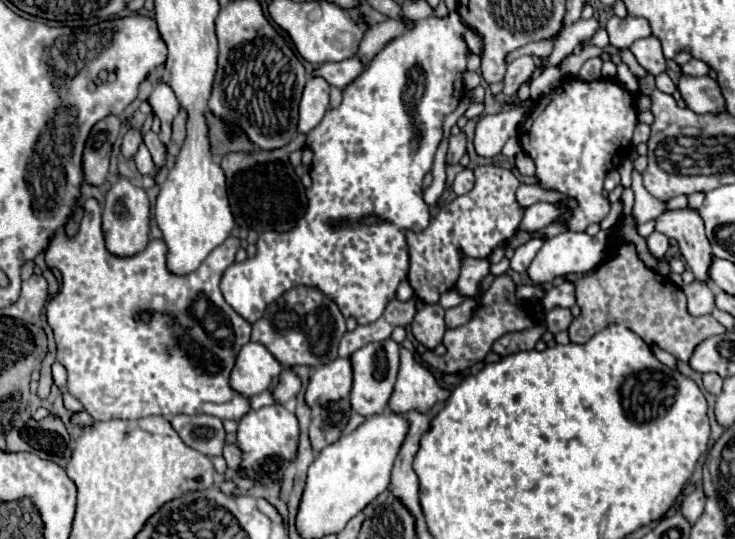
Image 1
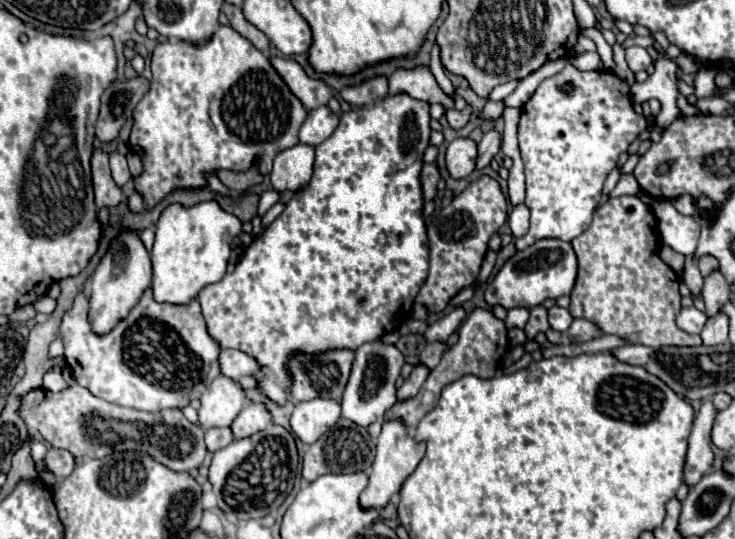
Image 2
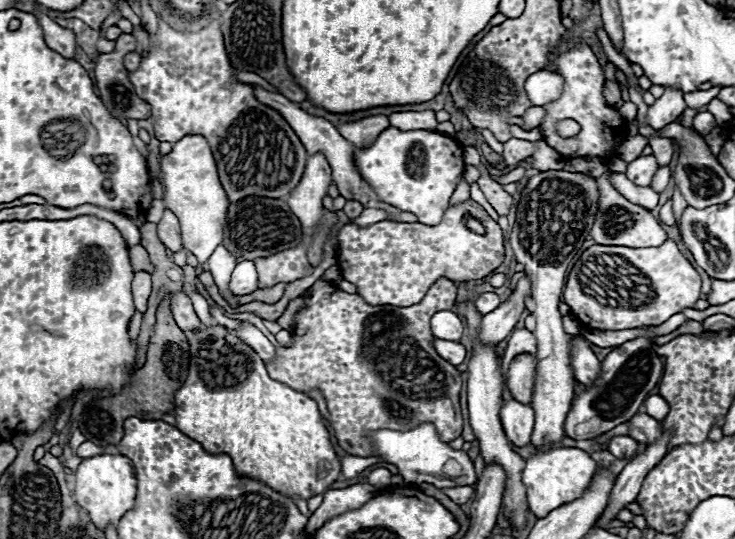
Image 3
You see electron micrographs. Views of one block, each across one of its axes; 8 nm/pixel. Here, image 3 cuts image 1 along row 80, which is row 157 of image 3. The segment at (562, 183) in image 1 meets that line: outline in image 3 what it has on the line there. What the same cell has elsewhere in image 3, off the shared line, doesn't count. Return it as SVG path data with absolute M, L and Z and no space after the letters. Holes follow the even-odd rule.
M570 36L566 40L566 48L562 52L558 52L552 66L556 68L556 74L560 74L564 78L564 88L562 88L560 98L542 106L546 112L540 122L544 140L548 142L548 146L552 146L564 158L590 156L590 158L600 158L604 162L612 160L612 156L616 156L618 146L626 140L626 120L604 98L604 82L606 80L604 80L604 70L598 62L596 54L592 52L592 48L586 44L586 40L582 36ZM562 118L574 118L582 126L582 132L574 138L560 138L556 134L556 122Z

